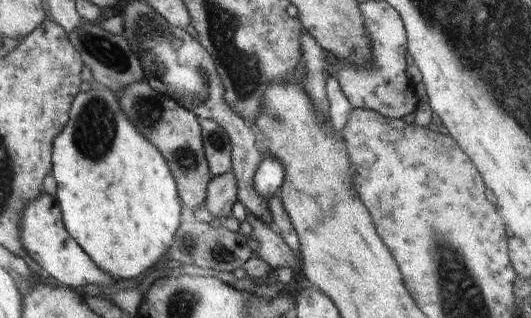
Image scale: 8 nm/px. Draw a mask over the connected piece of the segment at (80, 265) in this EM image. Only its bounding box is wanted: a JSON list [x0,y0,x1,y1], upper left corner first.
[20,191,114,291]

